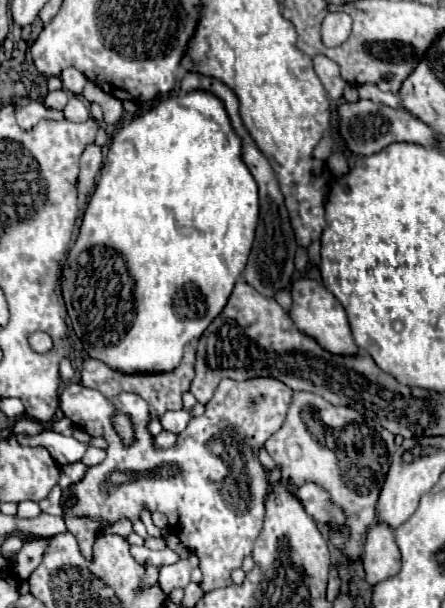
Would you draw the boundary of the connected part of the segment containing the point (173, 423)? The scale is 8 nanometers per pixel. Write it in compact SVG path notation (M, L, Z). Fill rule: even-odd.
M182 409L182 411L166 411L166 413L162 415L160 423L162 423L162 429L164 429L164 431L170 431L170 433L178 435L178 433L182 433L182 431L186 429L190 417L192 417L192 415L188 415L184 409Z

